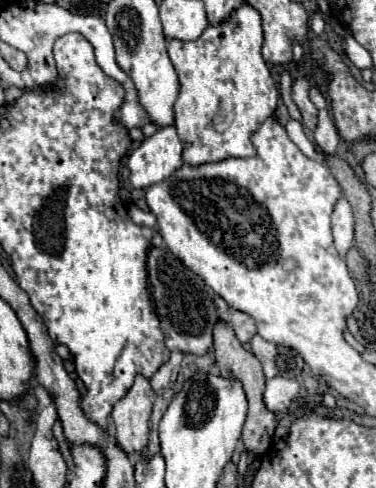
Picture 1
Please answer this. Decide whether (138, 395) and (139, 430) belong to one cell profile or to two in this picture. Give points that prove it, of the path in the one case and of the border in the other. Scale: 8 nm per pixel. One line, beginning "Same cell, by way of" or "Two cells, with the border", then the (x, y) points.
Same cell, by way of (145, 413)

